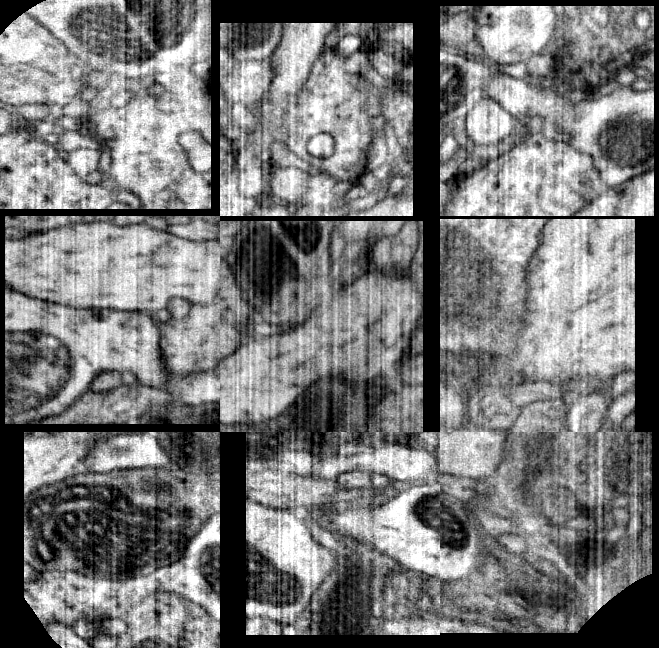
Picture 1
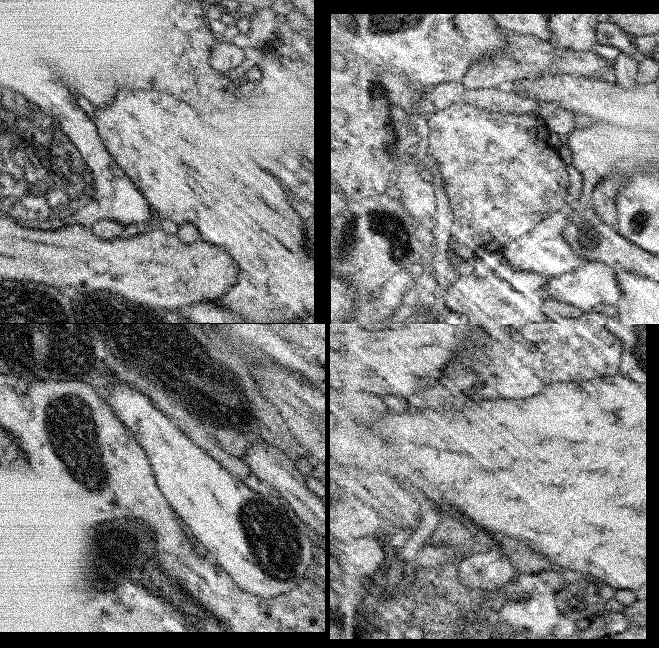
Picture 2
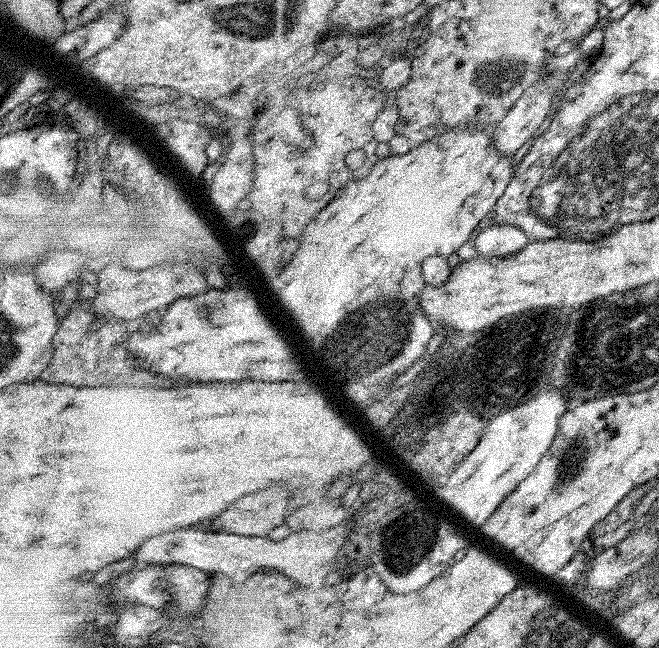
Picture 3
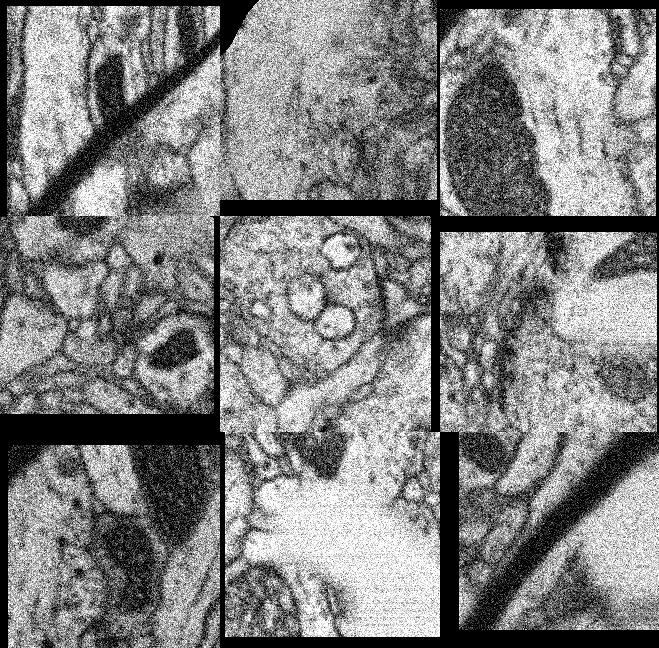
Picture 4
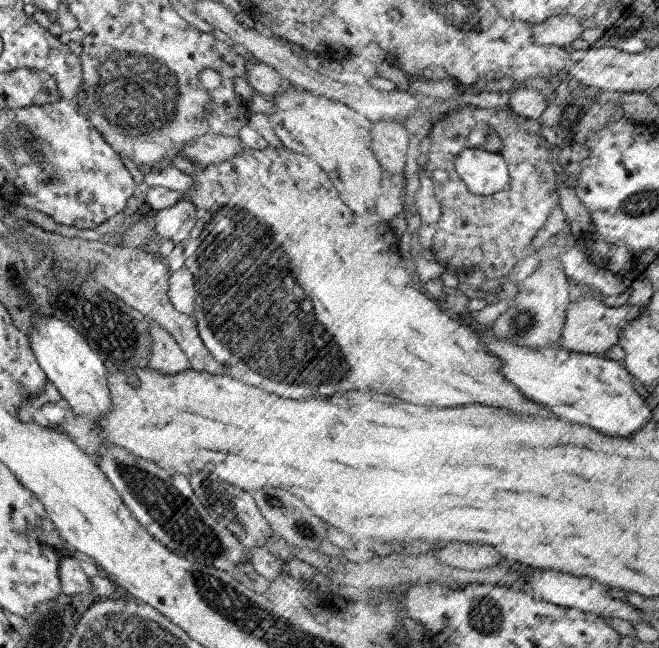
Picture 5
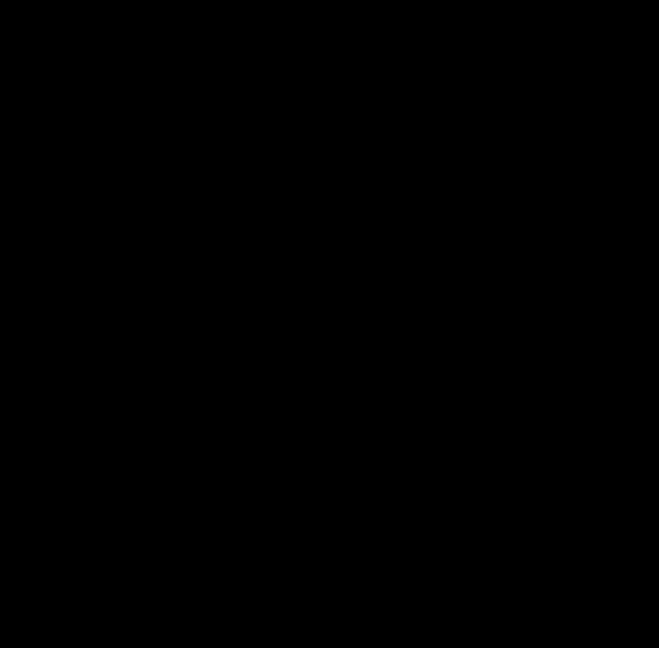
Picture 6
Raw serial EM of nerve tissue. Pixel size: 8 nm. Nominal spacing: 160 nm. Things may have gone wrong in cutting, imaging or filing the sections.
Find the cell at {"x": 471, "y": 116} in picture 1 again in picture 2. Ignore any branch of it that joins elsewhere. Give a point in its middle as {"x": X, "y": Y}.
{"x": 595, "y": 284}

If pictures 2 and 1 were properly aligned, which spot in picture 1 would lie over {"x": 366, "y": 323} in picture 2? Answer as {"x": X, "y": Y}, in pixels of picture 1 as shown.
{"x": 331, "y": 295}

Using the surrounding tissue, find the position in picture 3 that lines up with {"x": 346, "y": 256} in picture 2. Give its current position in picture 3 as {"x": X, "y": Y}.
{"x": 289, "y": 265}

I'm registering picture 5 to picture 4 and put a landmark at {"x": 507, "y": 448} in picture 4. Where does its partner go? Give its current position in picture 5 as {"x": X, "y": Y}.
{"x": 509, "y": 594}

